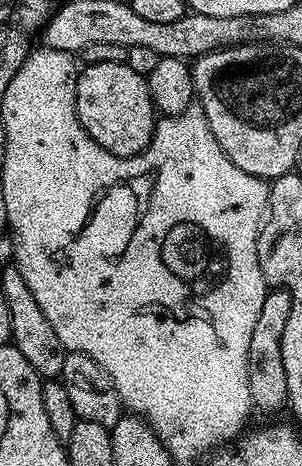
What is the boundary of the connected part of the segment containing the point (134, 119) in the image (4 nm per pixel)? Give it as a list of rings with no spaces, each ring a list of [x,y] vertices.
[[[89,63],[78,72],[75,81],[75,112],[89,137],[109,153],[117,157],[133,157],[151,146],[155,132],[157,112],[147,88],[145,76],[133,73],[125,63]]]

